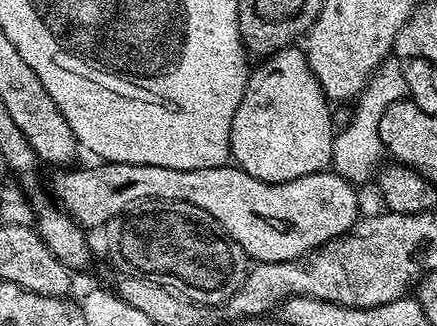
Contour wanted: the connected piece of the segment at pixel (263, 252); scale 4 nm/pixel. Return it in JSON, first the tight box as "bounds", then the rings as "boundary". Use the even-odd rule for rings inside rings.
{"bounds":[51,162,361,262],"boundary":[[[120,162],[95,165],[99,166],[83,166],[80,170],[71,170],[75,168],[59,168],[52,173],[55,174],[51,178],[51,190],[55,193],[53,195],[54,201],[62,209],[66,210],[68,216],[75,219],[80,226],[84,228],[90,228],[90,226],[106,227],[109,220],[113,220],[118,214],[124,214],[126,210],[132,209],[136,204],[146,202],[188,202],[205,212],[209,212],[209,216],[213,216],[213,220],[217,220],[217,224],[221,224],[223,231],[247,254],[248,259],[255,262],[288,262],[294,258],[302,258],[310,250],[316,250],[317,247],[324,246],[329,240],[340,238],[342,234],[348,234],[354,228],[361,214],[361,211],[359,211],[359,198],[355,195],[356,187],[352,183],[346,182],[342,176],[332,172],[330,169],[322,170],[309,176],[301,176],[297,180],[289,180],[288,182],[262,182],[253,176],[249,176],[249,172],[240,170],[234,164],[218,166],[217,168],[189,168],[188,170],[185,168],[161,168],[157,164],[121,164]]]}

